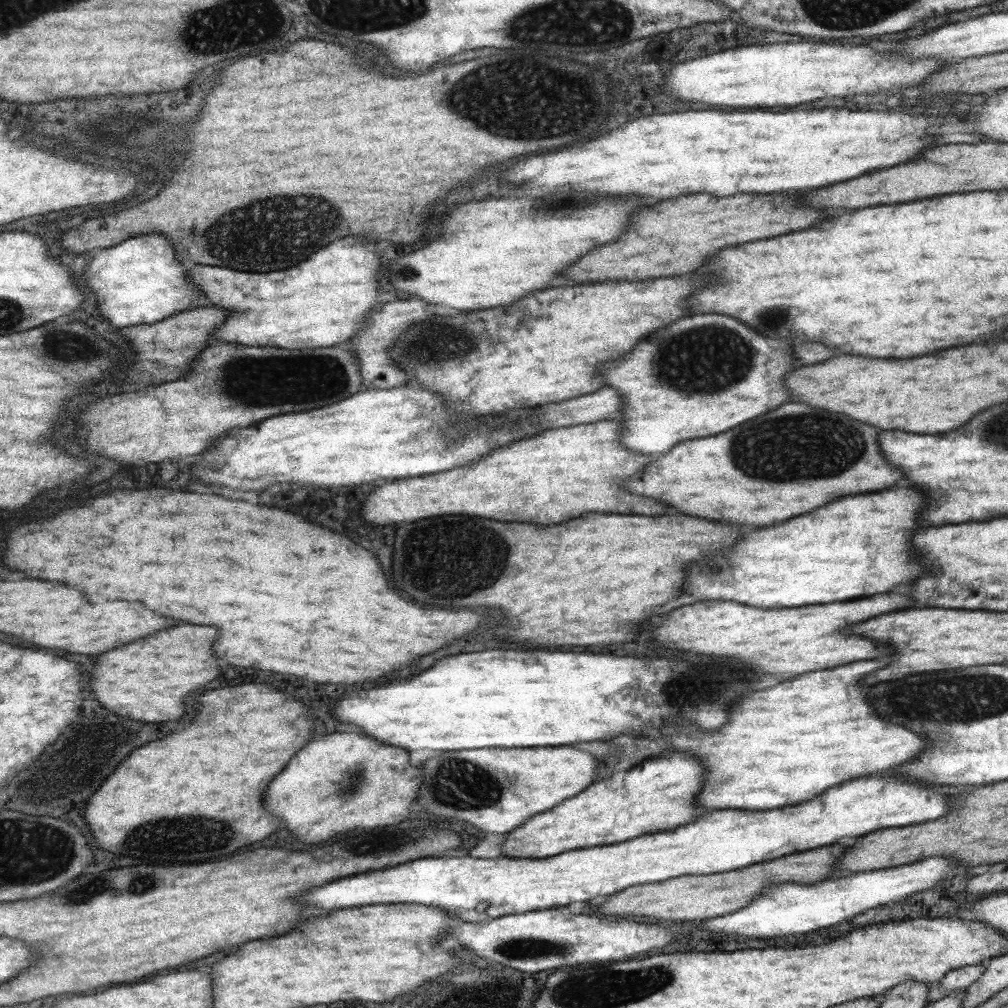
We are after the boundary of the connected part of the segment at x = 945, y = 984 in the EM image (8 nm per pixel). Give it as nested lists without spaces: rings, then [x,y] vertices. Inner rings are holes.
[[[985,960],[979,964],[971,964],[966,967],[955,968],[954,971],[946,972],[937,983],[930,984],[930,994],[928,994],[928,1003],[937,998],[947,996],[951,992],[965,990],[972,982],[975,982],[985,971],[988,961]]]

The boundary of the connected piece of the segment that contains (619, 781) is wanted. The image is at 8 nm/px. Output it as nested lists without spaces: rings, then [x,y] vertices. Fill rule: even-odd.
[[[663,750],[659,754],[661,758],[645,760],[639,766],[633,766],[625,772],[615,772],[607,780],[591,783],[591,790],[587,788],[579,796],[571,800],[563,800],[563,804],[557,804],[551,808],[551,812],[541,812],[539,816],[533,816],[520,824],[521,828],[515,828],[515,832],[509,832],[502,842],[501,850],[507,856],[519,856],[519,858],[547,858],[555,856],[567,850],[575,848],[591,848],[591,846],[605,846],[610,844],[625,843],[626,840],[635,839],[638,836],[651,834],[651,832],[663,832],[693,822],[697,816],[707,810],[699,810],[697,806],[697,794],[703,784],[703,766],[699,760],[685,752],[675,750]]]

